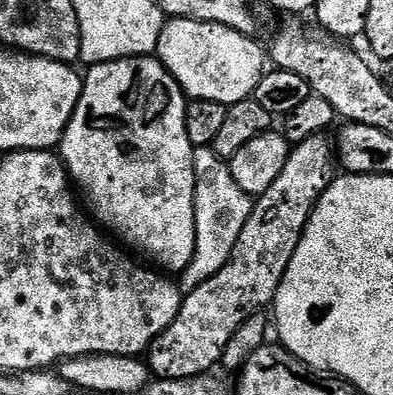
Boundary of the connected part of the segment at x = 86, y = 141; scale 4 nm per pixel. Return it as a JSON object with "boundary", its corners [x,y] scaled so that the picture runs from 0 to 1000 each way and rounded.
{"boundary":[[[397,139],[326,142],[310,152],[242,162],[214,185],[206,246],[196,261],[196,276],[181,299],[181,309],[165,322],[165,334],[155,342],[150,367],[155,413],[165,418],[165,433],[176,438],[183,463],[193,468],[201,486],[201,473],[206,473],[209,489],[204,486],[204,494],[211,499],[211,506],[211,494],[216,494],[216,506],[226,514],[229,529],[224,527],[224,534],[232,539],[234,554],[260,580],[285,590],[321,630],[336,633],[351,651],[372,648],[374,656],[392,658],[392,663],[379,663],[387,663],[402,681],[417,684],[430,694],[468,689],[476,671],[491,661],[491,646],[496,643],[496,522],[491,519],[496,511],[496,430],[491,428],[496,377],[486,349],[476,349],[476,309],[471,306],[473,261],[476,246],[463,233],[458,215],[450,213],[448,197],[410,162]]]}

